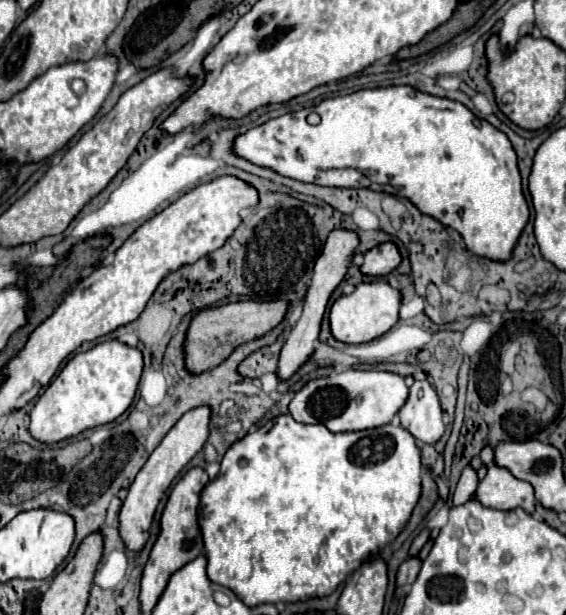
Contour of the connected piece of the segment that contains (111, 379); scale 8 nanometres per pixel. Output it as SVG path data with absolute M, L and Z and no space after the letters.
M116 339L104 341L90 351L74 355L50 387L38 397L30 413L30 433L44 443L58 443L120 417L132 403L142 375L144 357L140 349Z

